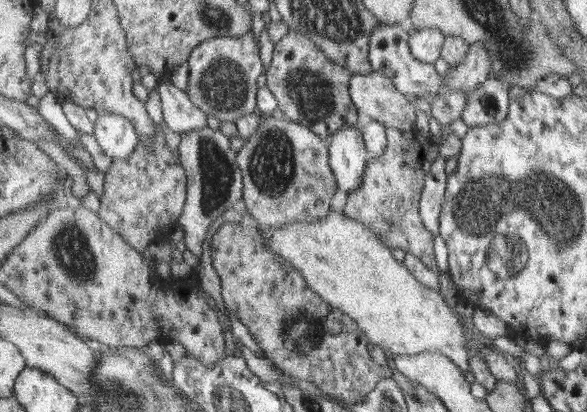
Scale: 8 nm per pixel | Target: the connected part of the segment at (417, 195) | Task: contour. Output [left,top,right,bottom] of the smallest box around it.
[344,129,463,270]

